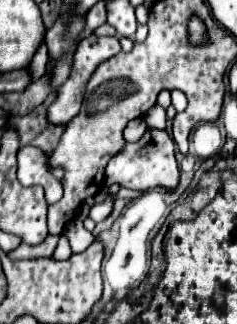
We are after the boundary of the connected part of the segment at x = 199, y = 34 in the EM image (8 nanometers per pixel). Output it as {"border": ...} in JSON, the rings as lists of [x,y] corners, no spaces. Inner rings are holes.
{"border":[[[191,16],[191,18],[189,18],[187,30],[189,30],[189,42],[191,42],[193,46],[207,46],[207,44],[209,44],[207,26],[205,26],[205,22],[203,22],[199,16]]]}

